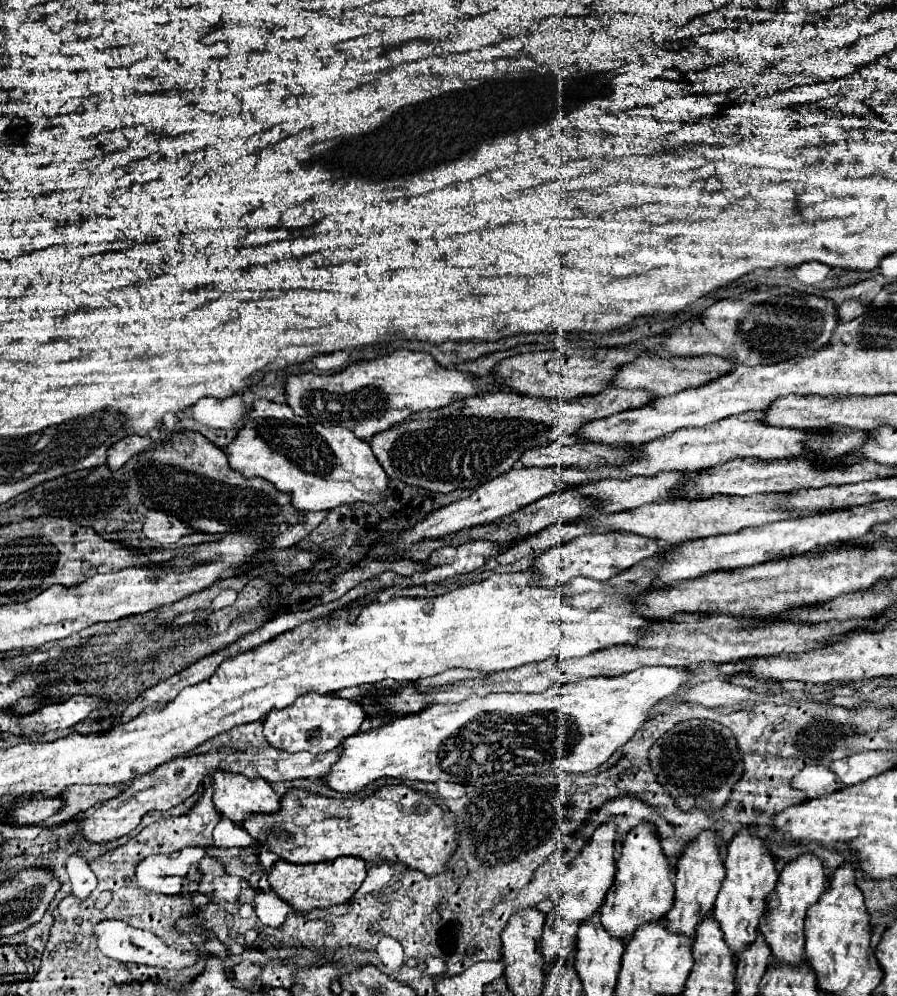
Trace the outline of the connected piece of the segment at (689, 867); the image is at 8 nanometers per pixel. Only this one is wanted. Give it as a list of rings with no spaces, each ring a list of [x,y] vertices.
[[[705,829],[685,845],[683,855],[679,857],[677,867],[675,867],[677,877],[675,877],[673,907],[665,915],[671,931],[679,931],[679,933],[693,937],[695,925],[701,921],[701,917],[705,917],[713,909],[715,897],[717,897],[721,883],[725,879],[725,867],[723,867],[723,861],[719,857],[717,841],[719,841],[719,833],[715,829]]]

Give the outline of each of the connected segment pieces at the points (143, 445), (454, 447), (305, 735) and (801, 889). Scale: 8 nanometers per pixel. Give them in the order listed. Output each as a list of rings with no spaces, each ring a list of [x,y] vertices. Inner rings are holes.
[[[129,435],[121,441],[117,441],[115,445],[111,445],[107,449],[107,465],[117,471],[121,469],[133,455],[137,455],[143,449],[149,449],[153,445],[151,437],[139,437],[139,435]]]
[[[609,387],[601,391],[599,395],[587,395],[577,399],[557,399],[557,397],[529,397],[515,391],[489,391],[481,393],[463,401],[449,403],[443,409],[437,411],[421,411],[415,413],[413,419],[407,419],[399,425],[393,425],[385,433],[377,433],[377,437],[371,439],[371,449],[385,469],[389,479],[399,479],[407,485],[423,487],[437,493],[449,493],[455,489],[475,489],[477,485],[509,471],[513,463],[527,451],[535,447],[543,447],[555,441],[561,441],[565,437],[571,437],[579,425],[593,419],[603,419],[627,409],[637,409],[641,405],[647,405],[653,401],[655,395],[647,389],[619,389]]]
[[[309,691],[295,699],[293,705],[285,709],[271,709],[265,717],[265,739],[271,743],[271,747],[297,753],[297,751],[309,751],[309,753],[323,753],[335,749],[345,737],[355,735],[365,721],[365,711],[357,701],[335,697],[333,693],[319,695],[315,691]]]
[[[803,853],[797,859],[789,861],[779,879],[776,887],[769,897],[765,913],[759,921],[759,931],[767,937],[767,945],[773,951],[773,957],[777,957],[783,963],[801,963],[803,959],[803,921],[805,921],[805,911],[809,909],[811,903],[819,899],[827,883],[827,875],[823,871],[823,863],[817,855],[813,853]]]

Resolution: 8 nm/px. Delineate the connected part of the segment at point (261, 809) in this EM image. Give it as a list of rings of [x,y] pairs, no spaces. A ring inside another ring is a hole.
[[[217,769],[213,775],[213,803],[221,815],[241,825],[245,815],[275,813],[279,809],[279,795],[261,777],[249,779]]]

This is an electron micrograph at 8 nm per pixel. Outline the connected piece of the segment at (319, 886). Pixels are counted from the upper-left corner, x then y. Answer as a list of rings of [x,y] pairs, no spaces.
[[[339,857],[333,861],[313,863],[313,865],[277,861],[267,877],[271,889],[283,901],[287,901],[297,913],[305,913],[309,909],[327,909],[331,905],[347,903],[365,879],[365,861],[361,861],[359,857]]]

